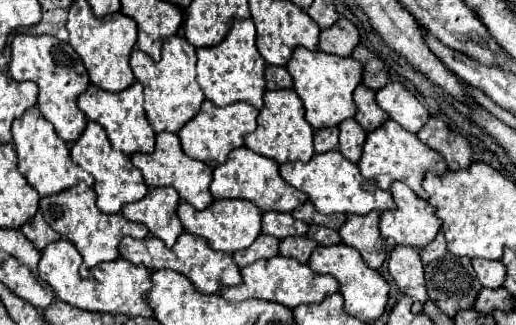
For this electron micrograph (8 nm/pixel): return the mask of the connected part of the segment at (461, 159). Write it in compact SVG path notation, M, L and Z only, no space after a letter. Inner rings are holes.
M431 116L427 120L427 124L419 130L417 138L423 144L427 144L429 148L433 148L435 152L439 152L447 160L447 166L451 170L467 168L471 164L469 140L465 136L449 130L447 124L437 116Z

